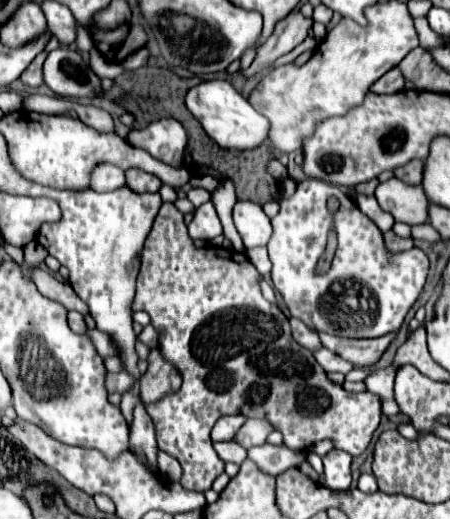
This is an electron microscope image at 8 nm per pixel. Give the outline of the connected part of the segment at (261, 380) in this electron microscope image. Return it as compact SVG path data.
M171 202L161 204L141 252L133 310L143 310L151 316L151 326L159 334L157 348L161 356L169 360L183 378L175 394L149 404L147 412L157 428L159 450L179 460L183 468L181 486L187 490L205 492L224 472L225 462L219 460L209 438L213 424L221 416L241 414L245 418L265 418L283 434L283 444L291 446L291 450L309 450L315 442L333 438L337 444L347 446L351 456L361 456L367 450L379 426L381 396L367 390L351 394L343 386L331 382L325 370L317 366L313 352L291 338L287 316L263 298L259 286L261 278L257 268L241 252L219 246L197 248L187 234L183 214Z

